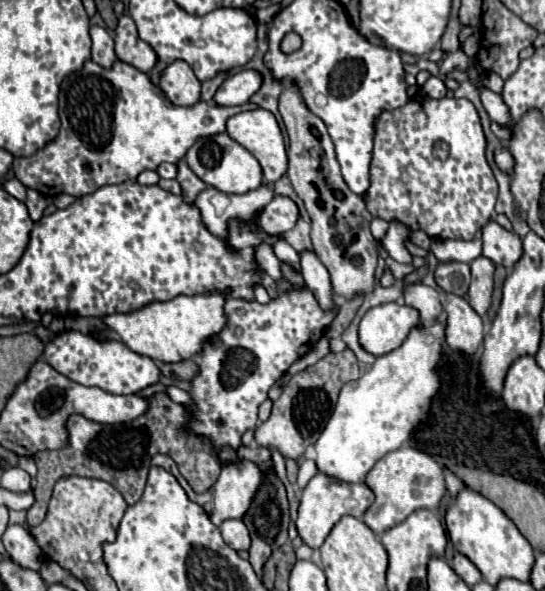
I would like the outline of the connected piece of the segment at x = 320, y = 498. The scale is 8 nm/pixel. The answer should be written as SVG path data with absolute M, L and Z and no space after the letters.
M317 473L307 487L303 489L301 495L301 505L299 505L299 515L297 515L297 531L299 537L303 539L303 543L307 543L313 549L319 549L325 541L325 537L329 535L329 531L333 529L333 525L345 517L345 515L353 515L353 517L363 517L363 513L369 509L369 505L375 501L375 493L365 485L365 483L345 483L345 481L337 481L325 473Z

